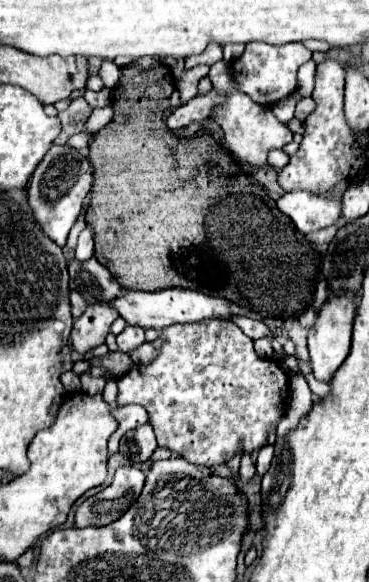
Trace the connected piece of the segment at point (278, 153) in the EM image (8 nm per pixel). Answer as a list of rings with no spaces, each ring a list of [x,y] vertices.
[[[273,150],[273,152],[269,152],[267,162],[269,162],[269,166],[273,166],[279,172],[279,170],[283,170],[283,166],[289,164],[289,156],[283,150]]]

